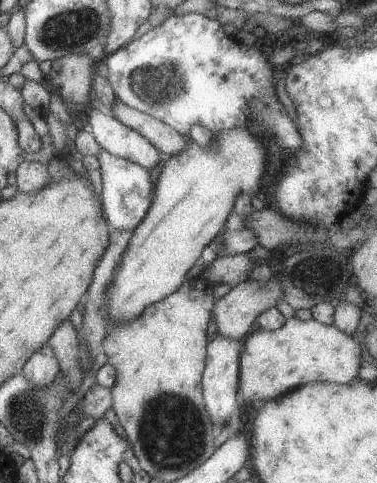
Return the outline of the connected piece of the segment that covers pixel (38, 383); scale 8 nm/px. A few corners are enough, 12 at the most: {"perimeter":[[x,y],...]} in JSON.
{"perimeter":[[46,344],[28,358],[20,373],[34,388],[56,378],[58,362]]}

